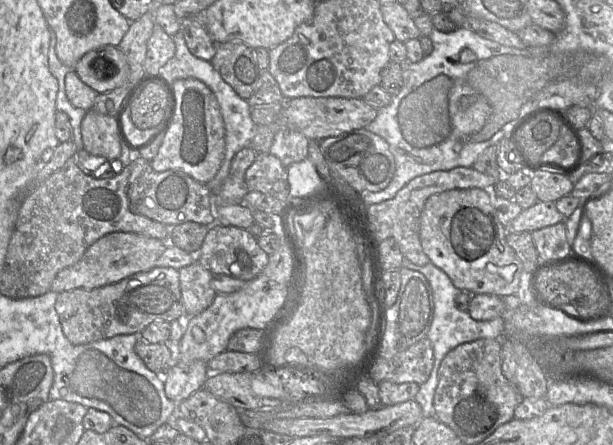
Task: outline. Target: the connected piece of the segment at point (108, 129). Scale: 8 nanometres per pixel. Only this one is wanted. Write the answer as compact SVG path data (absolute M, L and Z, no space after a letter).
M90 110L82 120L81 134L83 149L91 155L104 157L108 161L120 157L122 145L118 138L115 117Z

